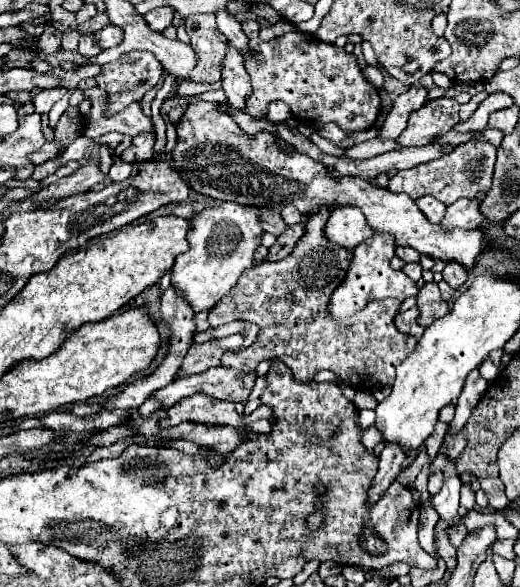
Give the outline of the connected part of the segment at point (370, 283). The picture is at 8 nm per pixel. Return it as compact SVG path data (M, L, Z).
M374 233L370 239L362 241L352 255L350 261L350 269L346 271L346 277L342 279L342 283L338 285L338 289L334 289L334 293L330 295L328 301L328 311L326 315L332 321L344 321L350 315L362 311L368 303L378 301L378 299L388 299L394 297L398 301L404 301L408 297L416 297L418 295L418 285L404 273L404 271L394 271L390 267L390 259L394 257L394 237L388 233Z

